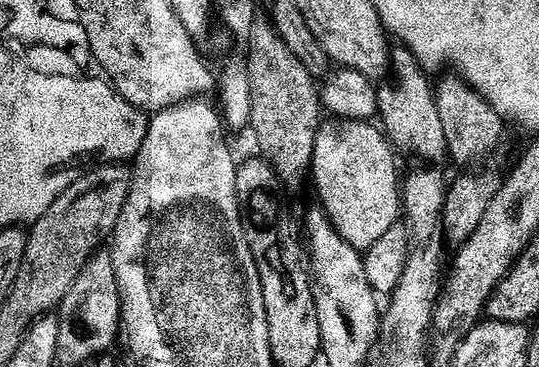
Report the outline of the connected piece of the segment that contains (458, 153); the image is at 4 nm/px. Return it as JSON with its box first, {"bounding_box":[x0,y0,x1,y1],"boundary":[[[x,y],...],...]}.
{"bounding_box":[435,76,506,166],"boundary":[[[448,76],[444,83],[435,87],[439,119],[442,120],[443,131],[446,132],[446,144],[451,161],[460,166],[472,166],[492,154],[500,146],[500,133],[506,127],[505,119],[501,118],[489,102],[481,94],[476,93],[463,78]]]}

